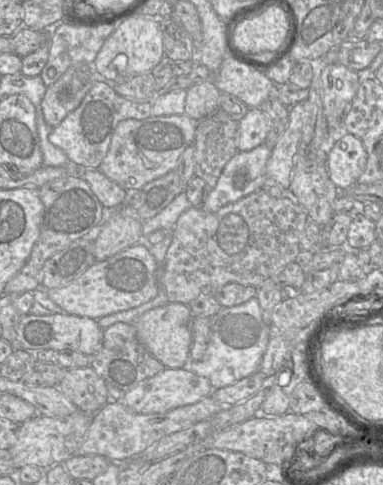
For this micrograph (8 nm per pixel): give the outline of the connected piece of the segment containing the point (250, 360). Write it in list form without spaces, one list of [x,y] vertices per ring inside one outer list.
[[[256,297],[247,302],[221,310],[210,318],[210,337],[203,358],[199,361],[188,360],[182,367],[199,376],[207,378],[213,390],[230,386],[239,380],[257,372],[269,342],[269,325],[262,317],[261,308]]]

